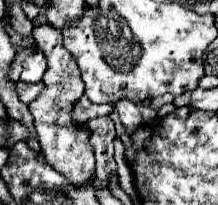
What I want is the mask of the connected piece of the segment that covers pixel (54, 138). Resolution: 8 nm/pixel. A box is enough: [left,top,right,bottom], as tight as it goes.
[30,24,94,184]

